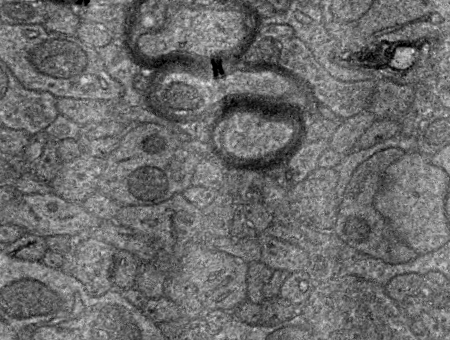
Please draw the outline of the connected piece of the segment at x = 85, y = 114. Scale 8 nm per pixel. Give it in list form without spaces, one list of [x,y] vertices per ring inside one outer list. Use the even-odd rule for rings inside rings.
[[[60,97],[56,99],[59,114],[80,126],[90,122],[111,121],[110,105],[102,100]]]

